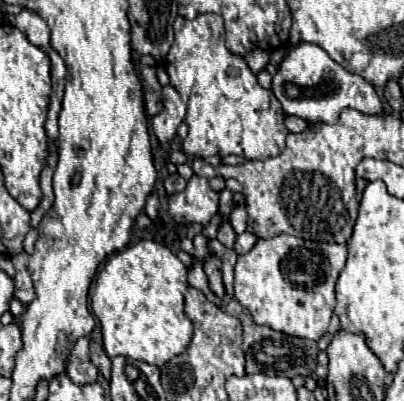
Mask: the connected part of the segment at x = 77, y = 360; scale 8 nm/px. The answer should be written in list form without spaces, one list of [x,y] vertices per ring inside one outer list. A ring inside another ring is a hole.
[[[80,337],[74,343],[74,349],[70,353],[68,359],[68,369],[66,375],[78,383],[78,385],[86,385],[86,383],[94,383],[98,377],[98,369],[90,363],[90,353],[88,353],[88,337]]]

